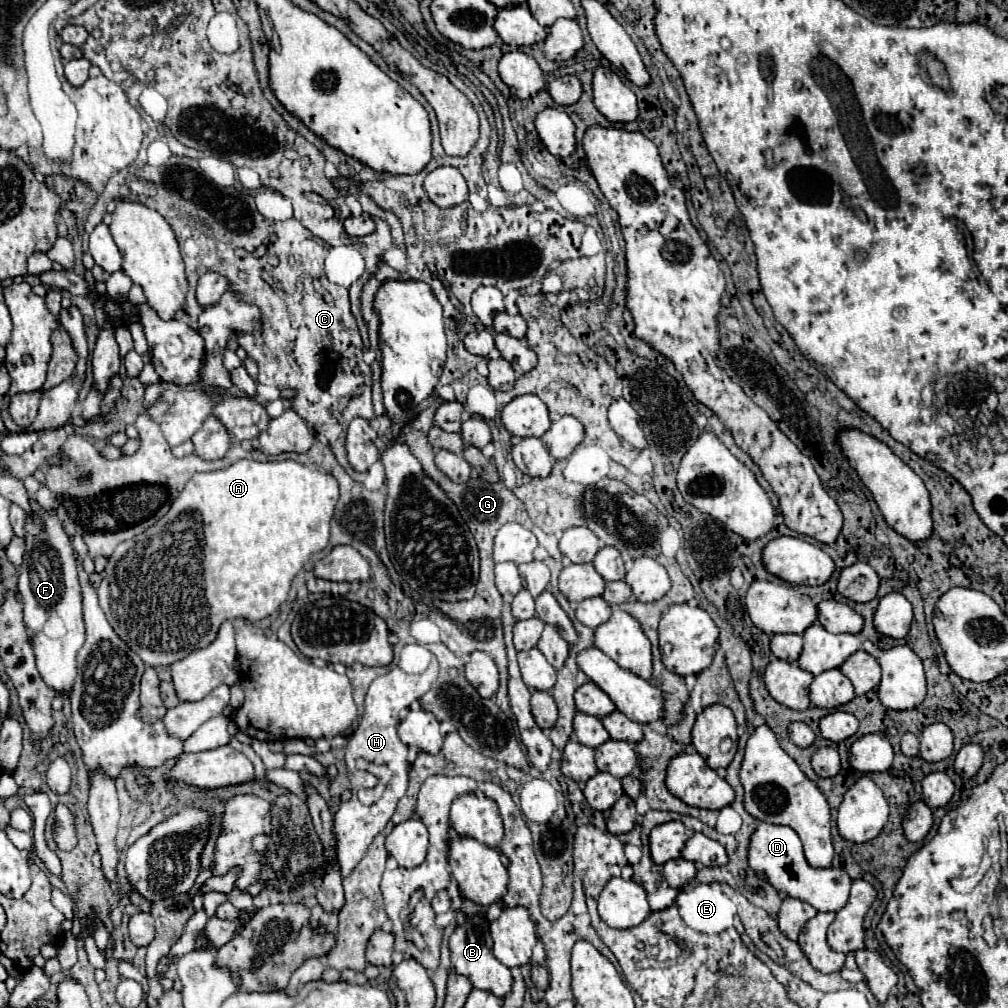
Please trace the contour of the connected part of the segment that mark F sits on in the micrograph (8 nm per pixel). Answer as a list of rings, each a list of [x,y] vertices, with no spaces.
[[[35,500],[31,502],[33,510],[43,518],[45,526],[37,526],[33,524],[29,518],[25,522],[25,556],[23,556],[23,564],[21,564],[21,574],[19,574],[19,594],[23,600],[23,620],[27,626],[27,636],[29,642],[33,646],[35,652],[35,662],[37,662],[37,670],[43,678],[43,682],[57,690],[57,692],[69,692],[73,688],[75,676],[77,676],[77,662],[75,656],[81,650],[83,642],[85,642],[85,624],[83,624],[83,614],[81,614],[81,588],[79,588],[79,580],[77,580],[77,564],[75,564],[75,550],[71,548],[71,540],[65,534],[65,530],[61,528],[61,522],[57,518],[55,512],[45,512]]]

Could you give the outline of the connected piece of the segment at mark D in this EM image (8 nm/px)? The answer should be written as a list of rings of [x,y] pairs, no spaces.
[[[759,822],[757,830],[751,836],[749,844],[749,866],[757,872],[757,876],[765,878],[775,886],[777,892],[787,892],[793,898],[809,902],[819,912],[839,912],[847,900],[851,890],[851,878],[841,868],[813,868],[803,856],[803,846],[795,830],[789,826],[775,826],[767,822]]]

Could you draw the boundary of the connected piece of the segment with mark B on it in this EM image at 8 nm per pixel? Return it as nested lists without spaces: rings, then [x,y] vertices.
[[[481,914],[467,916],[463,924],[459,924],[451,938],[449,938],[449,950],[451,950],[451,964],[457,974],[465,974],[475,988],[493,992],[495,996],[503,998],[511,990],[511,970],[507,966],[501,966],[497,958],[493,958],[493,940],[489,938],[489,922]]]

